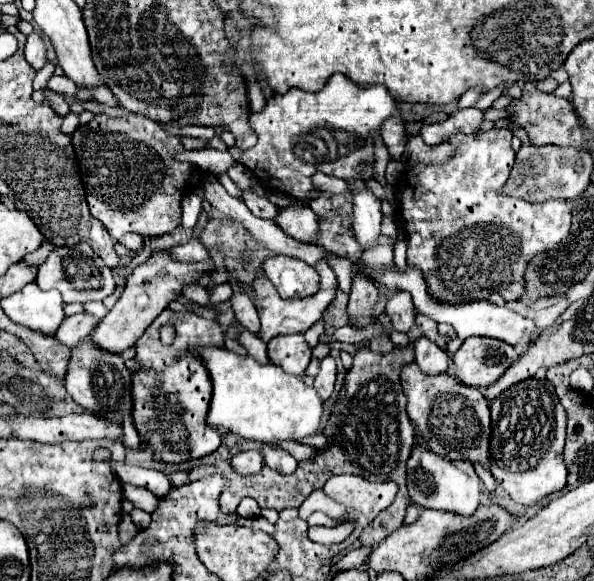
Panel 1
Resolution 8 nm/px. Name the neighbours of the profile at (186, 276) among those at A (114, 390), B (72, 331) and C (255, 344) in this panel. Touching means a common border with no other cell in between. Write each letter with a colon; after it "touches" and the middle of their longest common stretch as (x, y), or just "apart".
A: touches (102, 349)
B: touches (92, 329)
C: apart

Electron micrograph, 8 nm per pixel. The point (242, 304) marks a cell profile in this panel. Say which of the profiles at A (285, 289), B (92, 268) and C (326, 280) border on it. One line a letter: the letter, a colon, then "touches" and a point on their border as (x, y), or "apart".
A: apart
B: apart
C: touches (258, 315)

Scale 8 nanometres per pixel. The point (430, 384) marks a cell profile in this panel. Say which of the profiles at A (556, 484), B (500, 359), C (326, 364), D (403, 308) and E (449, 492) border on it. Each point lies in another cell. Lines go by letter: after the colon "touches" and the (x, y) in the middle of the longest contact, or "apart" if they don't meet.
A: touches (490, 433)
B: touches (467, 384)
C: apart
D: apart
E: touches (443, 457)

